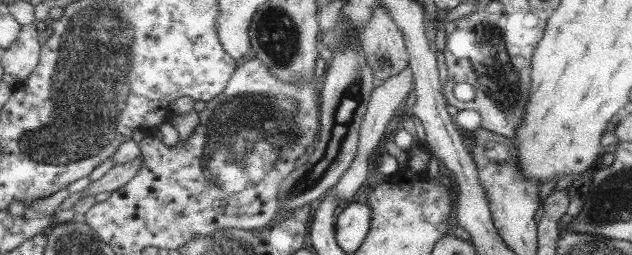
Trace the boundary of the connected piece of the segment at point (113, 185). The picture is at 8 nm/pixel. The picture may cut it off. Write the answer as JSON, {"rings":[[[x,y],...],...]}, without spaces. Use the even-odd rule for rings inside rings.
{"rings":[[[138,156],[136,159],[126,164],[116,164],[100,179],[93,181],[84,189],[84,196],[96,196],[104,191],[116,191],[118,187],[126,185],[128,181],[140,171],[142,167],[142,158]]]}

